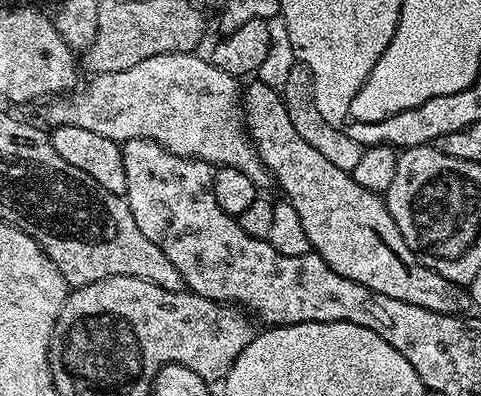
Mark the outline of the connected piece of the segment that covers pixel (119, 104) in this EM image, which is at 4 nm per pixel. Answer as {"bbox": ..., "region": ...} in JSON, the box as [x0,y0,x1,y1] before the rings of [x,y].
{"bbox":[46,52,269,187],"region":[[[194,52],[153,55],[153,59],[145,59],[145,63],[137,63],[137,67],[129,67],[125,71],[96,73],[84,89],[79,87],[74,91],[52,96],[46,102],[46,124],[51,127],[85,127],[85,131],[97,131],[97,135],[105,135],[109,140],[120,143],[138,137],[156,141],[170,153],[206,161],[212,167],[228,165],[245,171],[245,175],[253,179],[256,187],[263,187],[269,181],[269,174],[263,160],[257,155],[255,144],[247,135],[241,112],[240,82],[233,75],[225,75],[225,71],[217,71],[210,60],[203,58],[202,61],[195,56],[199,55]]]}

